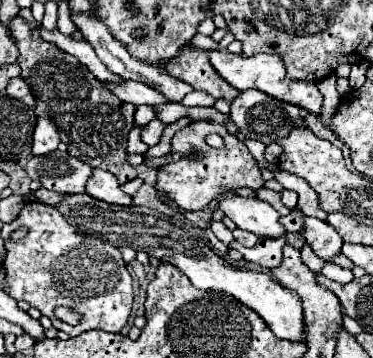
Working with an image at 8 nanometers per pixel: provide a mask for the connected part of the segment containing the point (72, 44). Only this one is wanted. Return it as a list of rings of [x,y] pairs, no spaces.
[[[46,28],[40,30],[40,36],[42,36],[46,42],[56,44],[60,50],[76,56],[98,80],[122,80],[120,76],[112,74],[112,72],[100,62],[100,58],[96,56],[94,48],[92,48],[88,42],[84,42],[84,40],[72,40],[72,36],[66,36],[66,34],[58,32],[58,30],[46,30]]]

